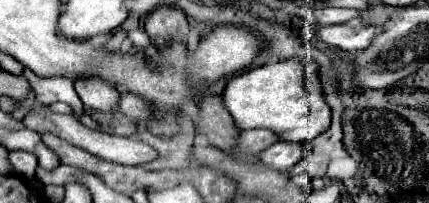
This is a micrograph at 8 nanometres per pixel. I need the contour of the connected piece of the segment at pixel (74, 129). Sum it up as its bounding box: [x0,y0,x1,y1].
[23,114,157,166]

